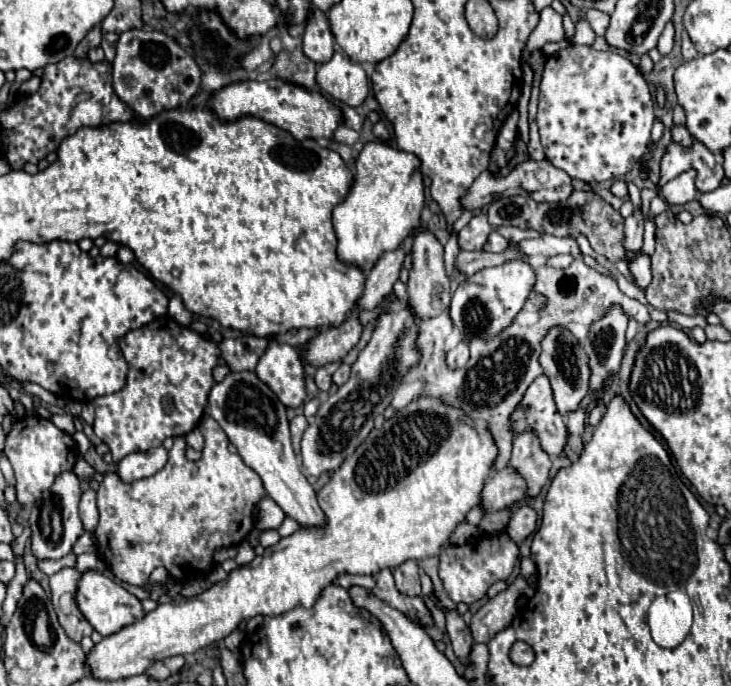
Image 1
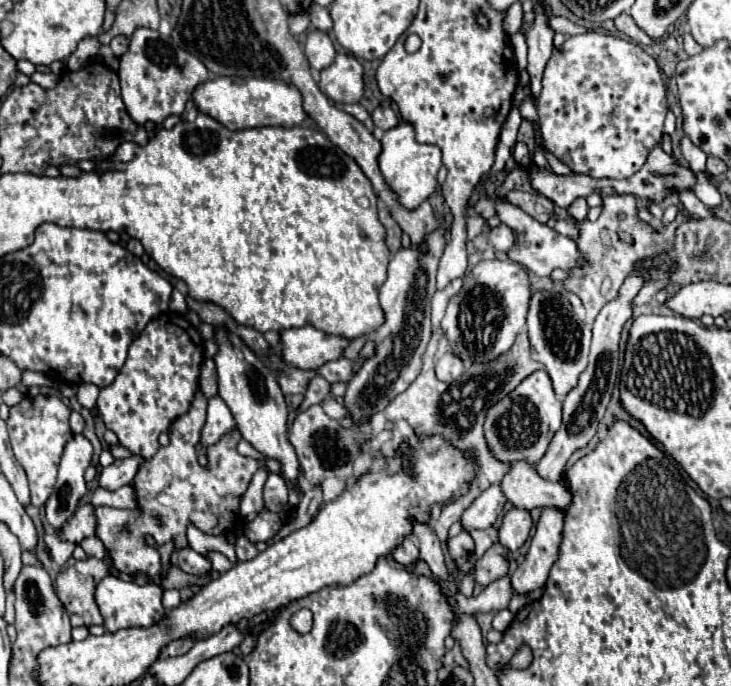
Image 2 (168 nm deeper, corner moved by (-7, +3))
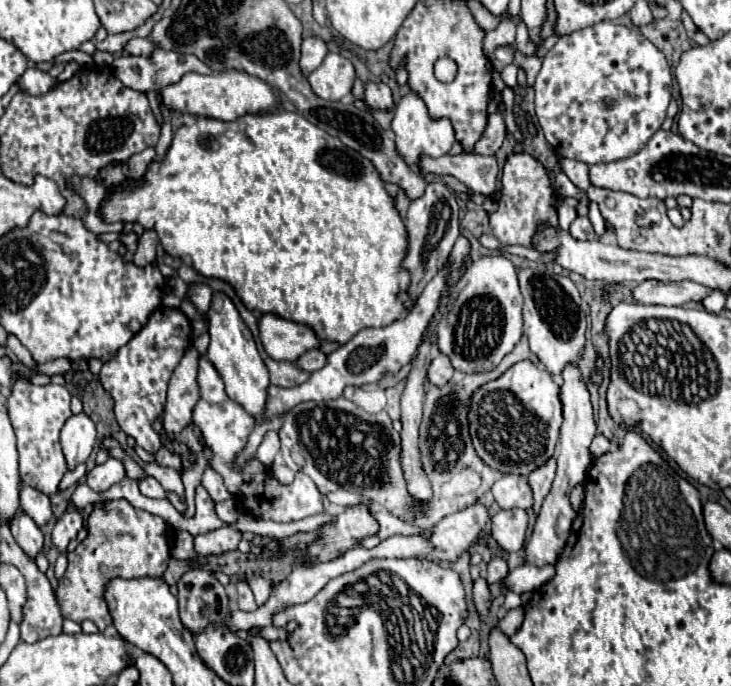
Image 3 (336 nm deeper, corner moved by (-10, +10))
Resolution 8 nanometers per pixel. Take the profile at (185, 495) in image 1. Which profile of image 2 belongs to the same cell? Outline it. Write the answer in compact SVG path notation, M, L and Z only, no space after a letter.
M202 392L196 394L194 404L190 408L188 414L180 416L178 420L174 420L174 424L170 426L170 444L160 448L150 460L146 460L140 468L140 472L136 474L132 488L134 488L134 496L138 500L138 508L134 510L120 510L120 508L108 508L108 506L98 506L96 508L96 520L98 520L98 528L96 528L96 536L102 540L108 554L112 556L114 566L124 572L124 574L144 574L152 580L158 578L160 574L160 560L158 560L158 552L150 546L144 544L144 534L152 534L156 544L166 544L166 542L174 542L174 548L186 548L188 546L188 538L186 538L186 528L188 524L194 524L198 530L202 530L204 534L228 534L236 524L240 524L240 500L252 480L252 476L260 470L266 468L266 464L262 460L256 458L246 458L242 454L238 454L236 446L242 440L238 430L228 432L226 436L222 436L218 440L218 444L208 446L208 466L200 466L196 460L196 444L200 440L200 430L204 426L204 410L206 410L206 398Z

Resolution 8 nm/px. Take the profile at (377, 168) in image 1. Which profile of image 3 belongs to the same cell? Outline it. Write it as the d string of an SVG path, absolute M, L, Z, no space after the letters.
M407 93L401 97L401 101L395 105L395 117L393 117L393 131L395 131L395 147L397 153L413 167L419 159L421 153L431 155L431 157L441 157L445 153L449 153L449 149L455 143L455 129L451 125L451 121L447 121L447 117L439 119L439 121L431 121L427 107L423 103L423 99L417 93Z

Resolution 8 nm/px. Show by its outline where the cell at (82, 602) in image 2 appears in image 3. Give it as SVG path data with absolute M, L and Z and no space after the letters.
M127 499L97 501L87 517L87 537L73 553L67 553L69 565L55 591L63 617L75 623L89 619L99 627L99 631L103 631L111 623L111 613L105 601L107 581L115 577L161 577L171 559L169 543L169 525L161 517L133 507Z

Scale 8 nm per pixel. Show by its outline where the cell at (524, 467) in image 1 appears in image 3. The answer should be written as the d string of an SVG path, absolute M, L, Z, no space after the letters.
M503 475L493 485L493 497L501 509L529 509L533 505L527 477L521 475Z

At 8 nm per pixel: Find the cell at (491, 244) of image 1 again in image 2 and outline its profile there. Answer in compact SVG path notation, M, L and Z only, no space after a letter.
M500 224L498 228L490 230L488 242L500 252L508 252L512 248L512 244L514 244L514 234L512 234L512 230L506 224Z

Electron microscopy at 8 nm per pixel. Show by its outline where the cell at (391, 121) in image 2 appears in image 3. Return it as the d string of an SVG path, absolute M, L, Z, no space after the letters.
M367 81L365 83L365 103L377 111L395 109L395 103L391 99L391 89L383 81Z

